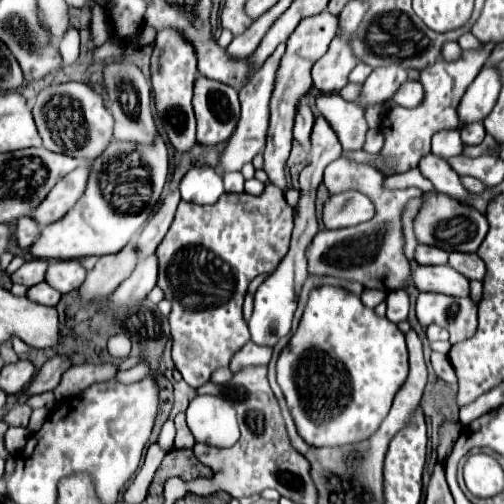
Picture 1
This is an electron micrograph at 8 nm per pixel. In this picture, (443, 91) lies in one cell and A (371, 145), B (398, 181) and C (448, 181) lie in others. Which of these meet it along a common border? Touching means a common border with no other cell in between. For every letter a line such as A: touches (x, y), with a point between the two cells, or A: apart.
A: touches (383, 140)
B: touches (401, 172)
C: touches (422, 157)

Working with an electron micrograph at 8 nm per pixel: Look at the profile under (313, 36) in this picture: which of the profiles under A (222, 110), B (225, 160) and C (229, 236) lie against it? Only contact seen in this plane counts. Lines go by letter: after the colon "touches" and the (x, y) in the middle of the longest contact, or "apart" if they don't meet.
A: apart
B: touches (271, 96)
C: touches (276, 185)

